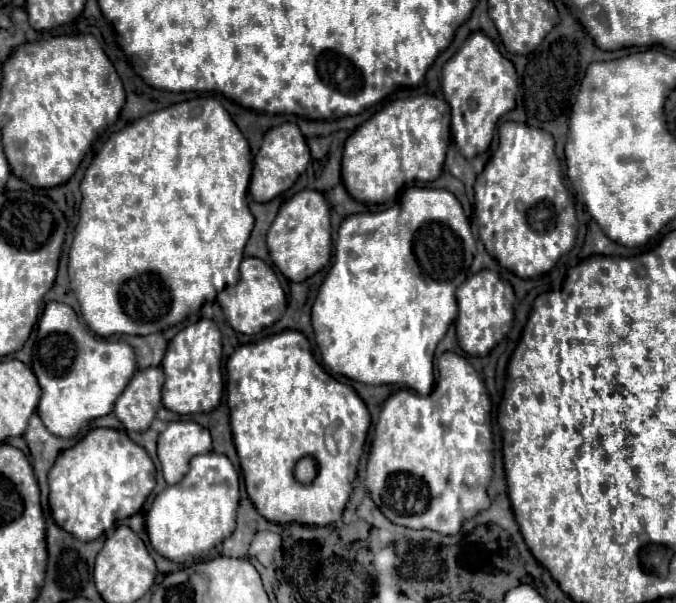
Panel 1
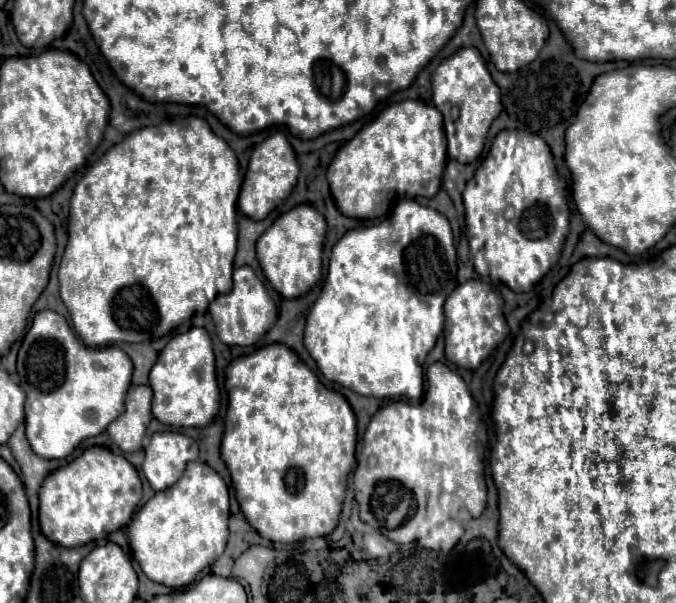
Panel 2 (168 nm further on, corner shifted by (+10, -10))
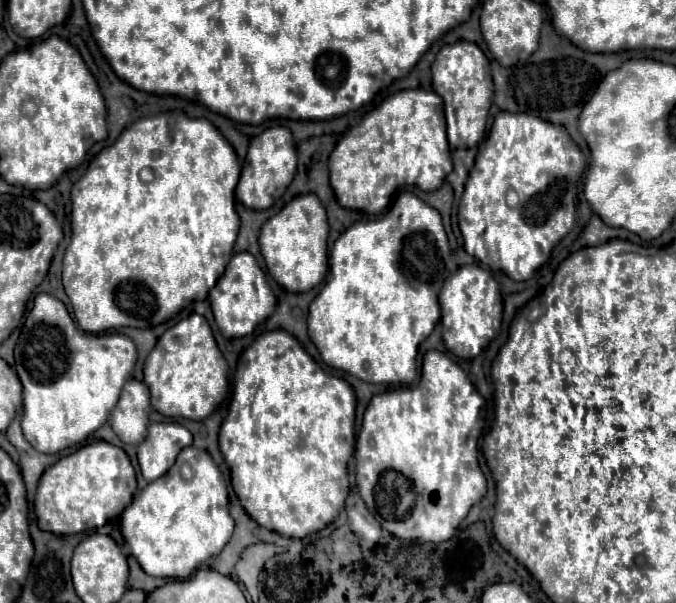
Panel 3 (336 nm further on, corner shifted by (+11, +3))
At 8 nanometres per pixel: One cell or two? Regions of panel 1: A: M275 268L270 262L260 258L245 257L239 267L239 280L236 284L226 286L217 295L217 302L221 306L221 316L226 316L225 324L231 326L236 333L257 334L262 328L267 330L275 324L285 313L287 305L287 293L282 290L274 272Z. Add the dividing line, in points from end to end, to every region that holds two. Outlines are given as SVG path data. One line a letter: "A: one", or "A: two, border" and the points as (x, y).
A: one

